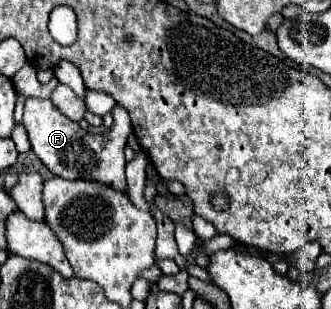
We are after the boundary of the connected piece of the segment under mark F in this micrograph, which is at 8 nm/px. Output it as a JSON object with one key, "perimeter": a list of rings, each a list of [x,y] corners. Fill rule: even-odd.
{"perimeter":[[[35,97],[27,99],[25,113],[23,113],[23,125],[29,133],[31,149],[53,175],[71,179],[71,181],[73,179],[97,181],[127,193],[123,149],[125,149],[127,137],[131,135],[131,119],[121,105],[115,105],[113,119],[115,123],[111,131],[103,135],[91,135],[83,131],[77,121],[71,121],[69,117],[65,117],[49,99],[35,99]]]}

